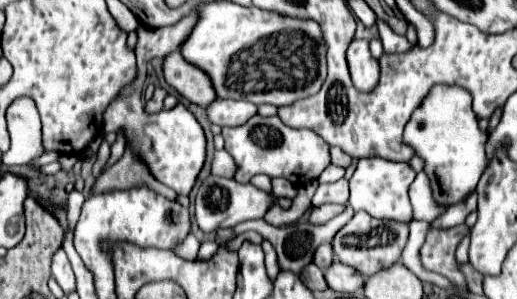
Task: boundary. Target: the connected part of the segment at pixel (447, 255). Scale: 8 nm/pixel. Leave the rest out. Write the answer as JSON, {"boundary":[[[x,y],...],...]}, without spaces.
{"boundary":[[[456,225],[444,231],[430,229],[426,243],[420,251],[422,265],[430,271],[436,271],[440,275],[446,275],[448,279],[456,281],[458,279],[458,267],[456,267],[456,247],[460,239],[468,233],[466,225]]]}

